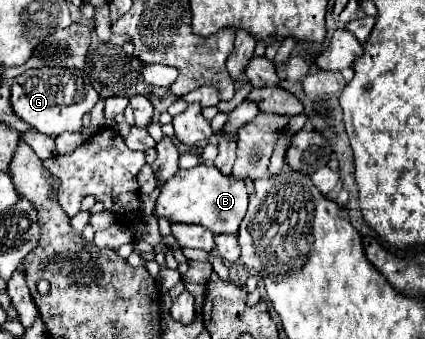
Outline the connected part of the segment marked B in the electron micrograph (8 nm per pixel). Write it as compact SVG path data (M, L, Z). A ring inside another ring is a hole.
M198 164L190 170L178 170L164 186L162 192L156 200L156 208L154 214L156 216L164 216L170 222L184 222L184 224L200 224L208 230L212 230L214 234L238 234L240 222L246 216L246 208L248 208L248 190L244 180L236 180L236 176L226 176L222 172L218 172L218 168L210 166L210 164Z

